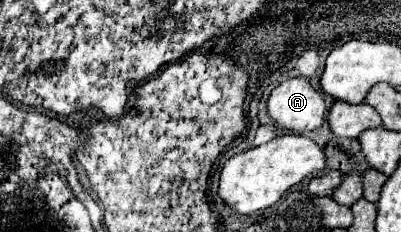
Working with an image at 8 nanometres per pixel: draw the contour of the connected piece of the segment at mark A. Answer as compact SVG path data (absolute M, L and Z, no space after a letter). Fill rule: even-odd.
M294 77L280 83L270 99L268 113L282 129L306 133L318 129L326 119L326 103L306 77Z

